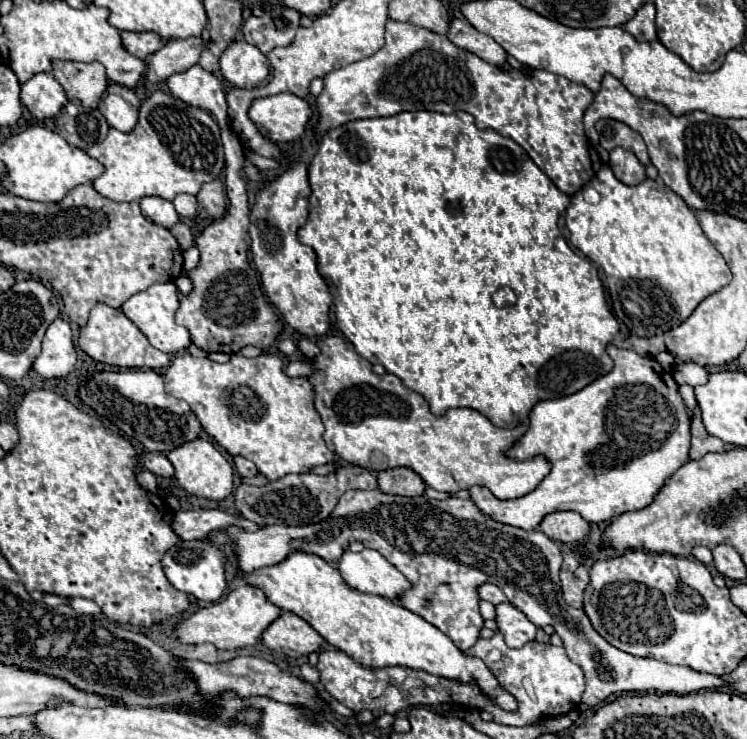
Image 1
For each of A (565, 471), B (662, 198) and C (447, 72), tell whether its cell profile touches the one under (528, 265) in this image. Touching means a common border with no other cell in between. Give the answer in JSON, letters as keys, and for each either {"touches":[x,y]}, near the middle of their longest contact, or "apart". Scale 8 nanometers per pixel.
{"A":{"touches":[580,388]},"B":{"touches":[583,255]},"C":{"touches":[476,125]}}

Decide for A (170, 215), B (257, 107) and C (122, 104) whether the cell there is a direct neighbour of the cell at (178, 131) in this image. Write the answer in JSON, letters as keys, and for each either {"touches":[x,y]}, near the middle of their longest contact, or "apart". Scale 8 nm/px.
{"A":{"touches":[157,196]},"B":"apart","C":{"touches":[135,123]}}

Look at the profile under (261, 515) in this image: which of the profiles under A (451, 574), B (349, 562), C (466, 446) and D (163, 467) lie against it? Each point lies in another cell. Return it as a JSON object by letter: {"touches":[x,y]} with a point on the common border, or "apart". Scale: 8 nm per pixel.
{"A":{"touches":[329,513]},"B":"apart","C":{"touches":[360,466]},"D":"apart"}

